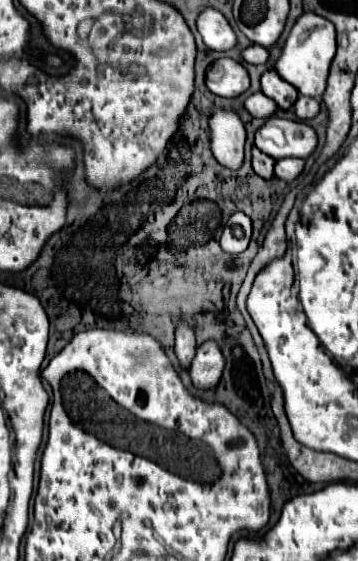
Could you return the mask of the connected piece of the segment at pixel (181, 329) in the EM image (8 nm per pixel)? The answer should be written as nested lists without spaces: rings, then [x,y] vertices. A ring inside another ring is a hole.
[[[179,322],[175,330],[175,354],[183,366],[191,364],[191,358],[195,356],[195,334],[193,328],[187,326],[187,322]]]

